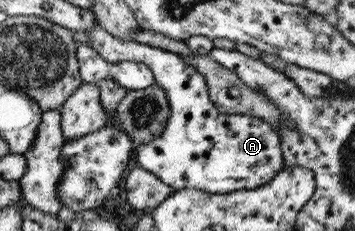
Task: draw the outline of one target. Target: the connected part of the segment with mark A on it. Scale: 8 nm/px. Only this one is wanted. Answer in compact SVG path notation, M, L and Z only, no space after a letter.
M98 24L86 33L90 39L88 45L98 51L102 58L112 63L120 60L144 62L144 65L147 65L153 72L155 84L166 92L170 115L164 133L150 143L134 146L136 164L146 171L151 171L166 185L174 190L192 188L208 193L227 194L263 186L286 167L278 131L261 117L245 116L238 113L230 115L218 111L215 103L209 98L209 89L204 77L194 69L193 65L187 64L179 55L134 40L118 39Z

